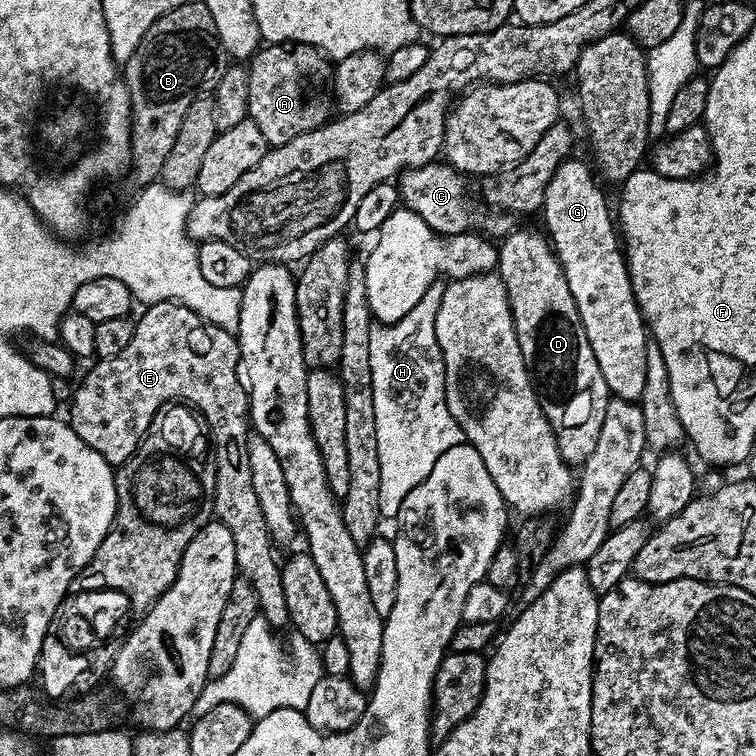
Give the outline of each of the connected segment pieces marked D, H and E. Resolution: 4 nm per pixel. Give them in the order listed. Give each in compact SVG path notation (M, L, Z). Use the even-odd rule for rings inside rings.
M513 230L499 241L498 251L498 275L506 286L512 307L522 362L526 362L536 397L554 430L562 458L569 466L583 466L598 442L610 393L602 370L598 370L598 358L590 350L574 294L570 294L566 274L547 235Z
M437 282L431 284L426 294L396 324L385 324L373 327L370 334L370 366L373 370L374 417L378 432L378 459L381 466L381 517L394 518L400 516L400 507L406 498L434 470L434 462L450 450L450 446L465 443L464 432L454 422L454 414L450 414L450 406L446 406L446 374L442 350L436 337L436 319L438 306L442 302L445 285Z
M174 300L147 305L136 320L134 338L114 358L96 360L72 396L72 429L113 466L125 464L144 441L154 414L163 404L191 404L208 423L216 454L215 519L234 534L239 575L254 586L260 610L273 629L289 623L282 594L282 564L266 530L262 505L250 478L248 390L242 379L240 342L233 333L206 322Z

